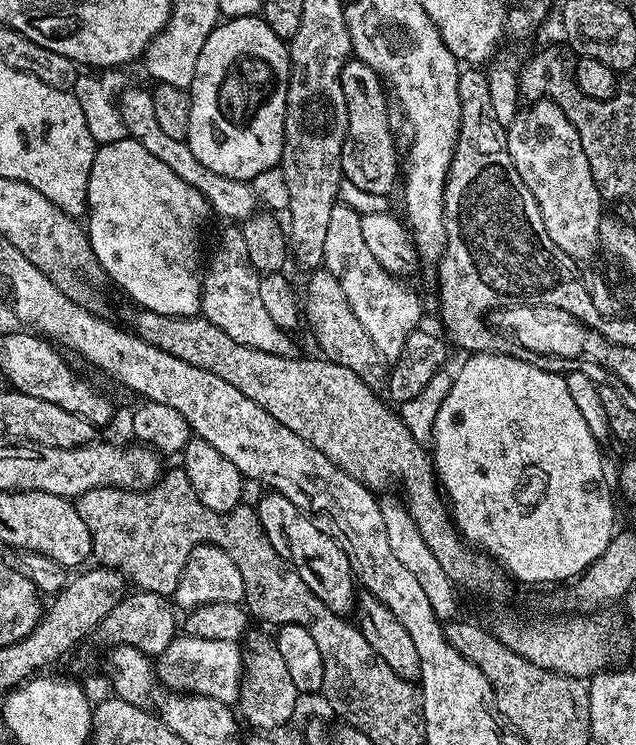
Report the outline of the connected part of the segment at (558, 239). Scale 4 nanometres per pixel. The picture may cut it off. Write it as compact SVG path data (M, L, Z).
M541 98L527 106L528 109L517 111L514 122L506 128L514 170L518 170L518 178L522 178L530 194L534 194L542 222L546 222L546 234L550 234L554 246L566 250L572 260L583 262L598 252L602 215L600 191L594 182L586 150L582 150L578 130L555 99Z

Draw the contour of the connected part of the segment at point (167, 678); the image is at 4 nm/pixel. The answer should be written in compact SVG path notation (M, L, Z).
M187 634L177 635L175 640L170 642L170 646L166 646L166 650L162 650L162 654L158 657L155 657L154 660L154 676L157 681L160 680L162 683L168 687L168 690L171 690L176 694L191 694L193 696L209 696L214 698L218 702L227 704L229 706L235 705L240 699L240 674L242 671L242 648L241 645L237 642L218 642L217 640L211 640L210 638L198 638L197 636L190 636Z

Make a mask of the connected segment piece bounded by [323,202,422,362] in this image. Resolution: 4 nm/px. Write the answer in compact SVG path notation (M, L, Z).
M338 202L330 210L330 226L326 229L326 246L324 247L323 267L342 282L342 290L350 302L350 310L366 326L370 342L384 356L385 361L394 362L406 346L406 338L417 331L422 319L419 297L404 296L407 285L398 282L397 277L387 272L370 254L362 234L361 215L343 202Z

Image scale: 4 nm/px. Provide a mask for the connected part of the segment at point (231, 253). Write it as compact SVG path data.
M228 226L220 236L220 253L209 264L207 261L202 276L200 307L205 320L214 322L218 330L226 330L234 342L242 342L251 348L264 348L264 332L273 331L274 328L270 314L259 297L260 279L248 261L243 231L239 227Z

